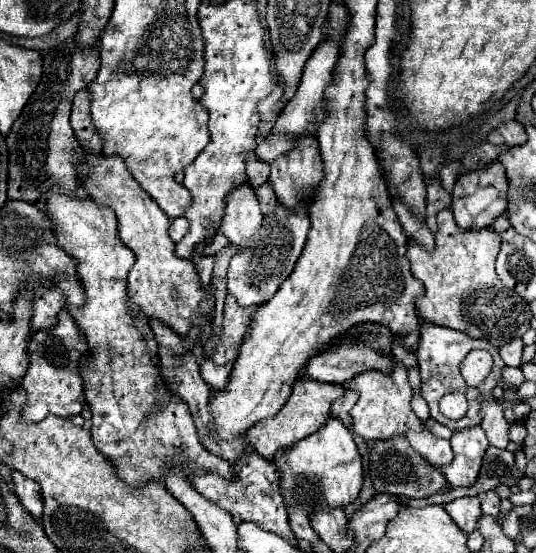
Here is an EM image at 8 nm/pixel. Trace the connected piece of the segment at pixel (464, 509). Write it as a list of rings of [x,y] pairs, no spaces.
[[[462,497],[456,501],[450,501],[444,505],[446,513],[456,521],[456,525],[464,533],[472,533],[476,529],[478,519],[482,517],[480,511],[480,499],[478,497]]]

